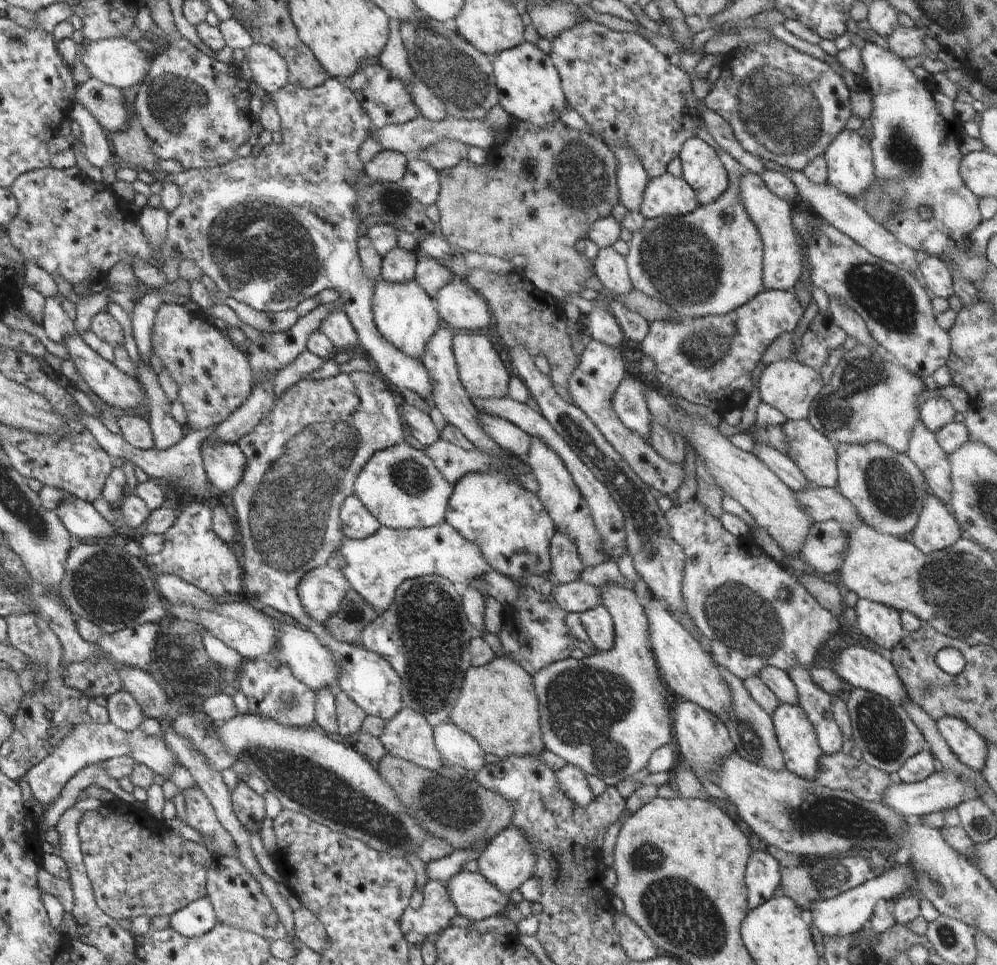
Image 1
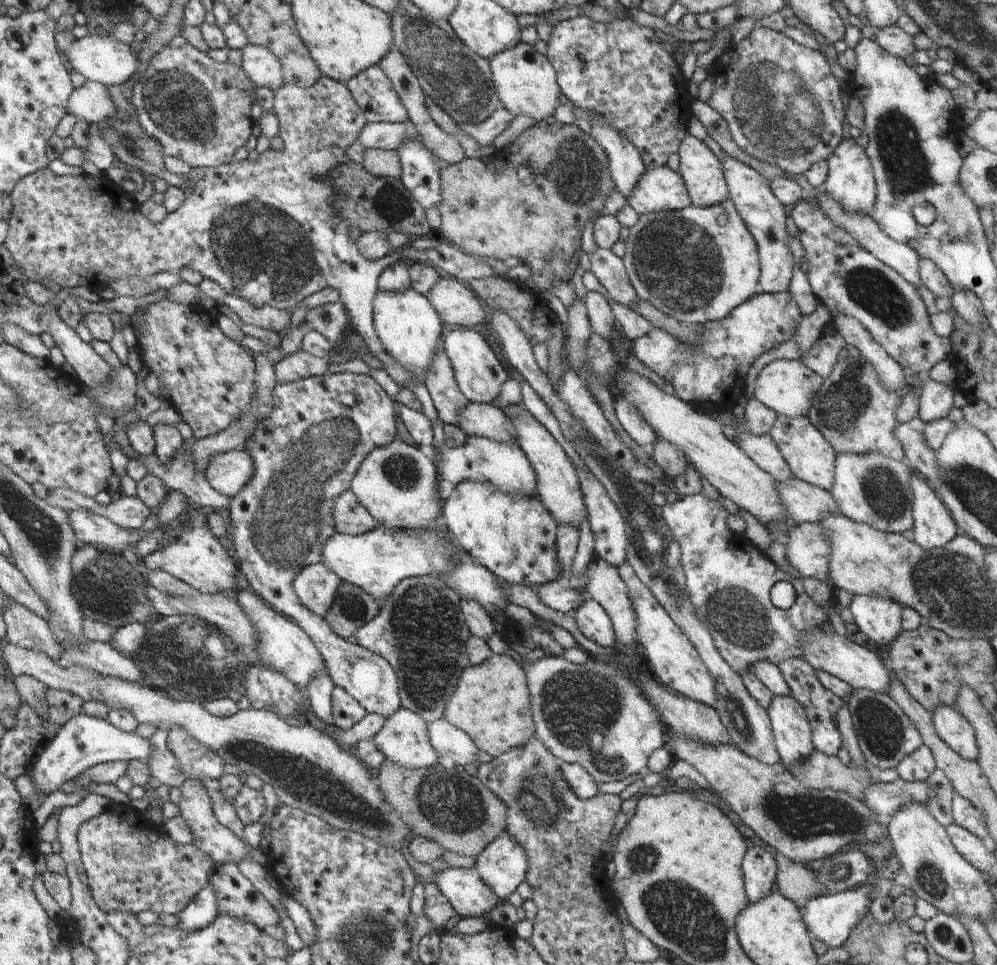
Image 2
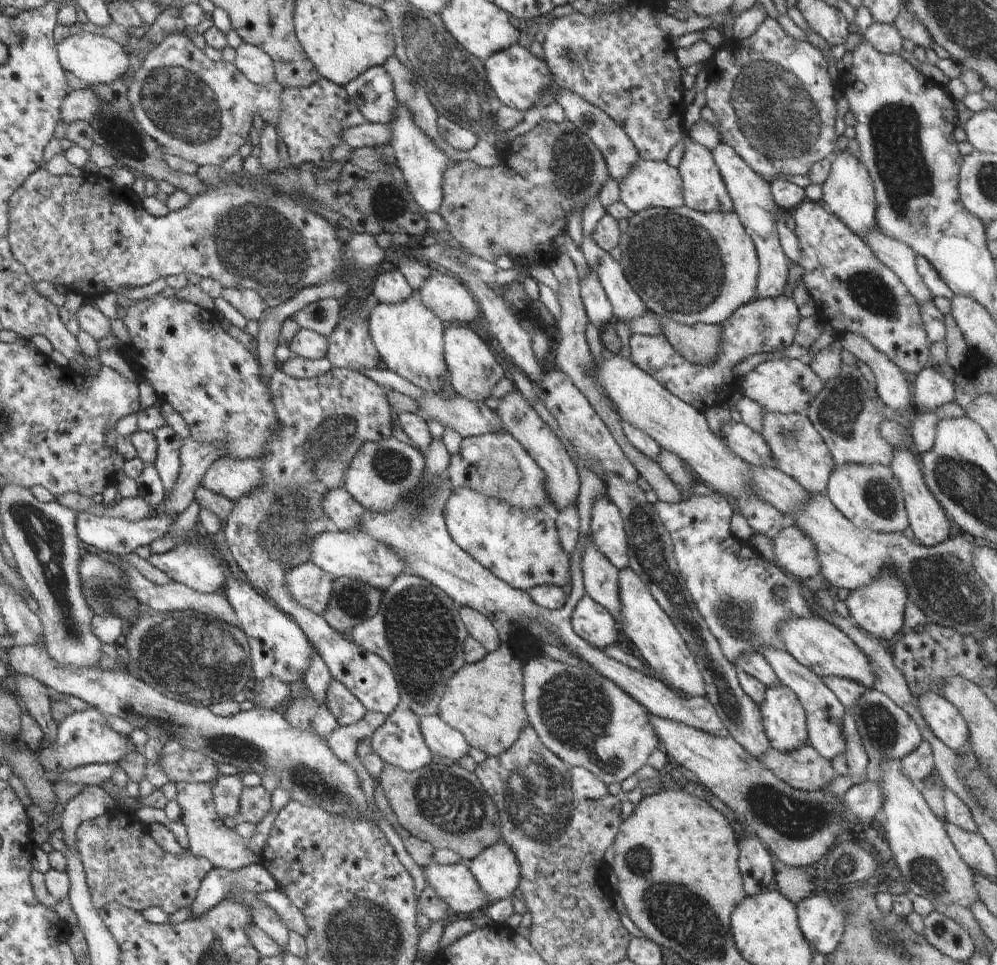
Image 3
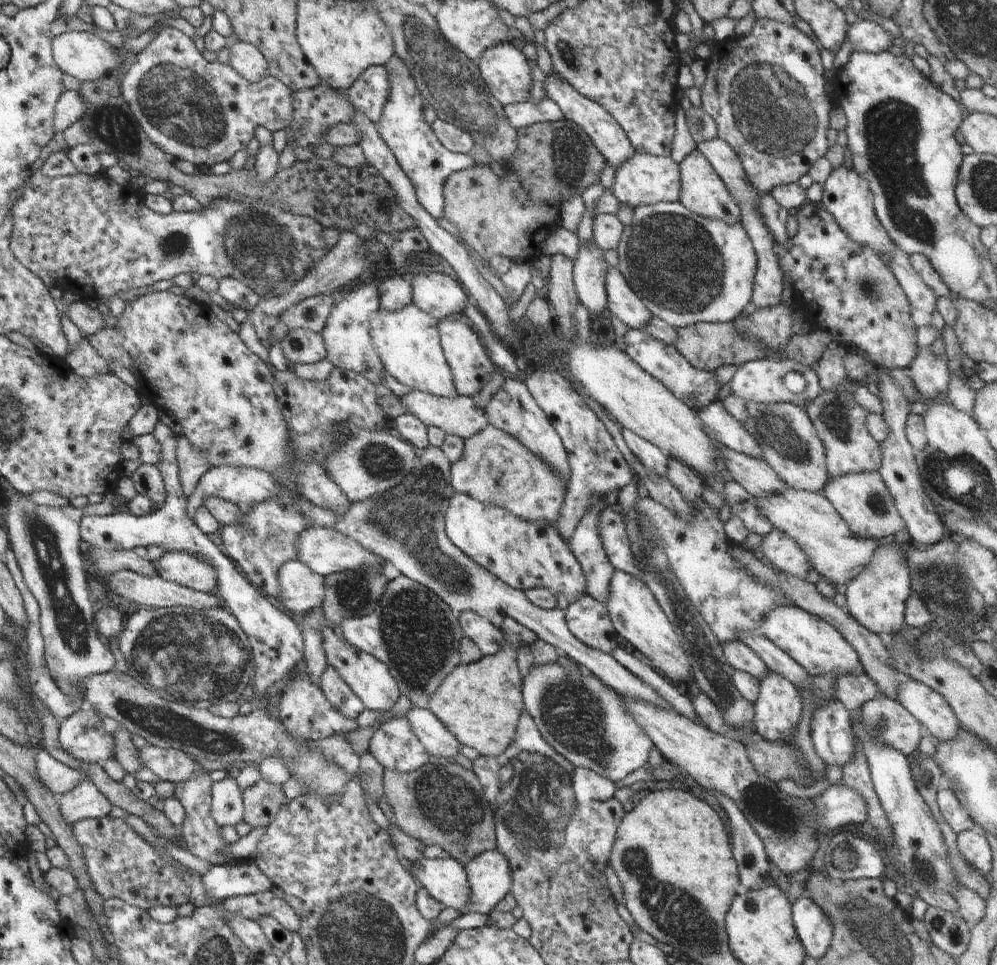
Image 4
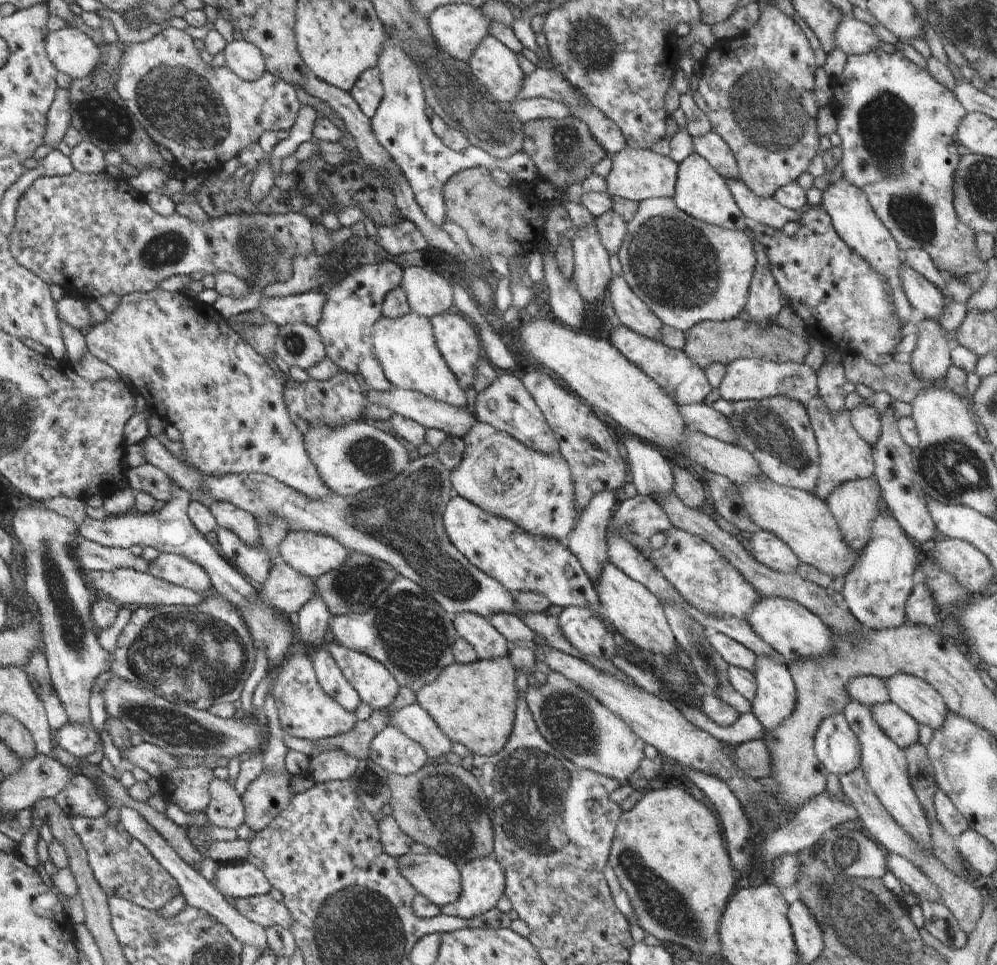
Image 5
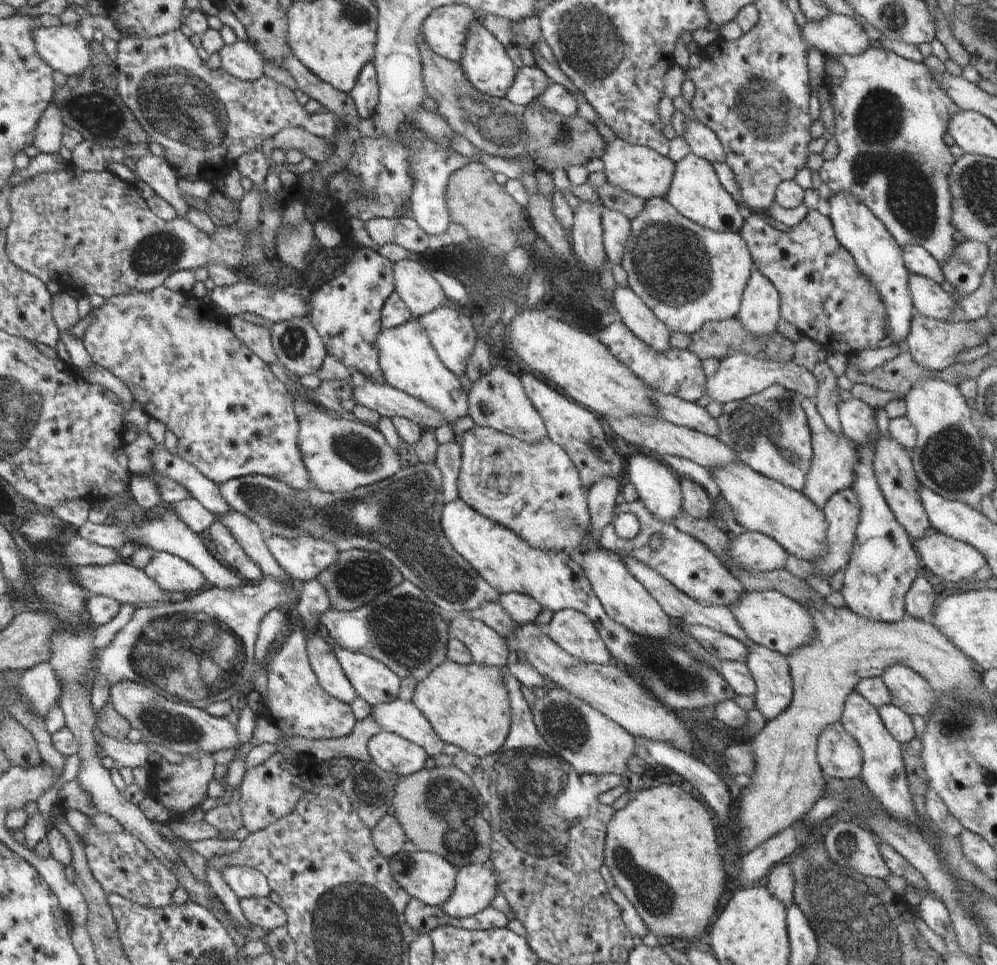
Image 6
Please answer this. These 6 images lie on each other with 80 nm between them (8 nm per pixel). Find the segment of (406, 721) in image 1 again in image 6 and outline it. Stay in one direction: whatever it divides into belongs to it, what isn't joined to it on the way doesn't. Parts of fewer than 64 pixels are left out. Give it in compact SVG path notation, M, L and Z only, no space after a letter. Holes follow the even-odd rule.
M380 731L367 744L371 760L387 773L404 777L425 767L428 754L416 743L397 734Z

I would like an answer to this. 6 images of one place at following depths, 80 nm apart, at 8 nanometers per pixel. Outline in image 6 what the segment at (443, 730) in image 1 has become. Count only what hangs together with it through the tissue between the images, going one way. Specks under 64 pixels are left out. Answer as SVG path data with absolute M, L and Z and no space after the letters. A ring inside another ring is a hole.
M397 698L371 707L371 714L382 731L388 731L423 748L429 757L442 754L446 743L414 703Z

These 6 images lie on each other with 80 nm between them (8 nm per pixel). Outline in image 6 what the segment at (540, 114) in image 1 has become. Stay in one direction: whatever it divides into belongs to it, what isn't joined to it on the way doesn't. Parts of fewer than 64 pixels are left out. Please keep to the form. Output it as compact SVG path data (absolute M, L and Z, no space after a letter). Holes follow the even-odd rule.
M477 20L470 27L470 32L465 42L465 51L463 52L463 57L459 65L462 67L467 80L480 92L498 97L499 99L505 98L518 70L510 57L508 57L504 46L483 27L480 20Z

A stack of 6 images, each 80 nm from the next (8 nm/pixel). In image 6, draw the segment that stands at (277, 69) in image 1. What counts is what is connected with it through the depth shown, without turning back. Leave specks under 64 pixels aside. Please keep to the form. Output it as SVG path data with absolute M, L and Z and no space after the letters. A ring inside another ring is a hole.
M248 40L225 44L218 54L221 67L240 80L252 82L264 75L265 60Z

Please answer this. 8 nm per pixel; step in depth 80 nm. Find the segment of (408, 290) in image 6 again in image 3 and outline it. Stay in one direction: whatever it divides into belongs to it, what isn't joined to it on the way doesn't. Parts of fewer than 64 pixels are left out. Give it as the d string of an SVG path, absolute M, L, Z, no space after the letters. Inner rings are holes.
M434 271L417 293L422 304L430 308L442 322L469 324L482 316L470 290L452 274Z

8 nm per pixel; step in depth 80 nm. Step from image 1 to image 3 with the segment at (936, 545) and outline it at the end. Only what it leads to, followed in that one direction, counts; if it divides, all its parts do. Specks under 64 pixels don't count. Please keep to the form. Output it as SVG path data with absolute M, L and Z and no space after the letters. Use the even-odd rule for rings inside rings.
M894 446L894 456L890 465L893 475L899 480L903 490L903 499L907 517L909 518L909 530L911 538L920 540L920 545L932 548L948 540L957 531L950 517L945 513L945 509L934 498L934 495L925 485L921 468L914 458L912 451Z

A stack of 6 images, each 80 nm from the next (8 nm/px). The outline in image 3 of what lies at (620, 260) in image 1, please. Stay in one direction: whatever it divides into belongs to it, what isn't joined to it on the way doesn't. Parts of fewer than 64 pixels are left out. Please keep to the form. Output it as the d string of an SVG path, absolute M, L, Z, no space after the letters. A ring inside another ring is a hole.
M584 237L580 246L590 269L596 273L613 308L615 320L625 321L648 313L644 302L630 286L622 265L602 250L592 237Z

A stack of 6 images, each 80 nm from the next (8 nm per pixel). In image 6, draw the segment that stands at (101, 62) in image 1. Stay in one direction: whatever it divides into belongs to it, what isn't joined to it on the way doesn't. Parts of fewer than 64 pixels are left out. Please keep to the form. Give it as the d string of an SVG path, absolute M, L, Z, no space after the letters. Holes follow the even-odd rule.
M37 24L33 37L38 54L53 70L60 70L62 74L71 77L81 75L90 66L93 50L78 29L63 24L58 27L42 27Z

